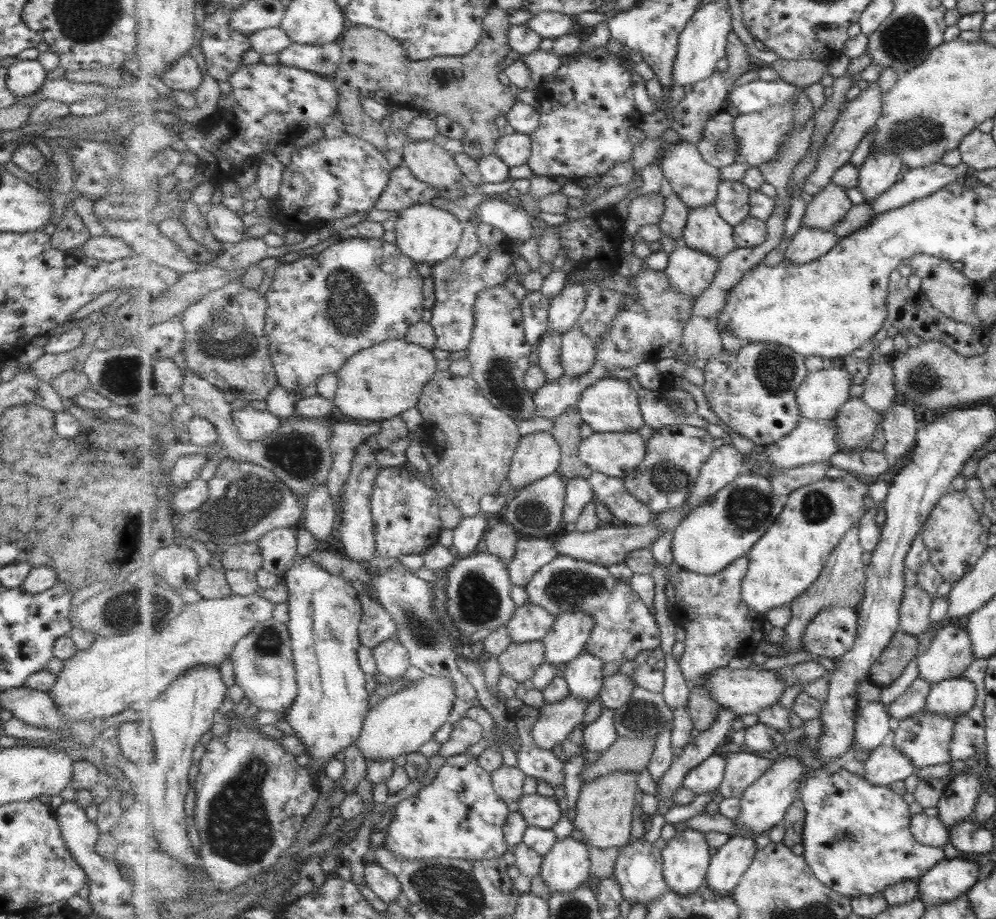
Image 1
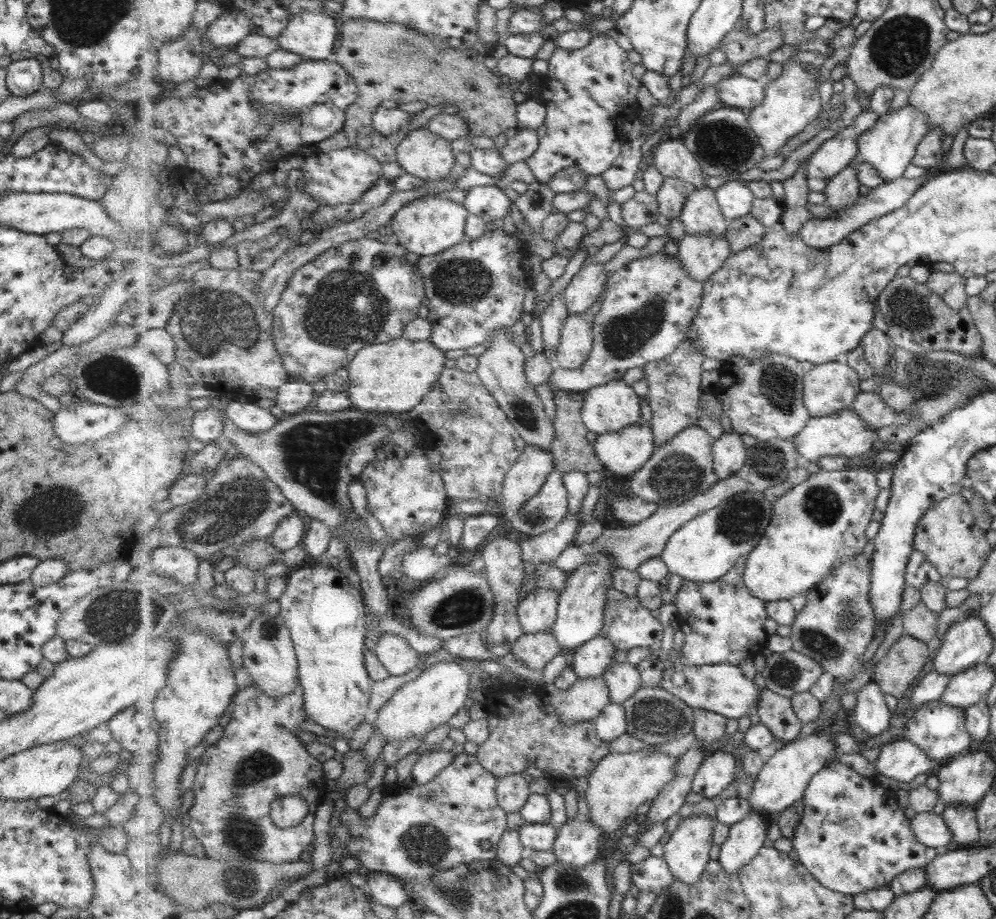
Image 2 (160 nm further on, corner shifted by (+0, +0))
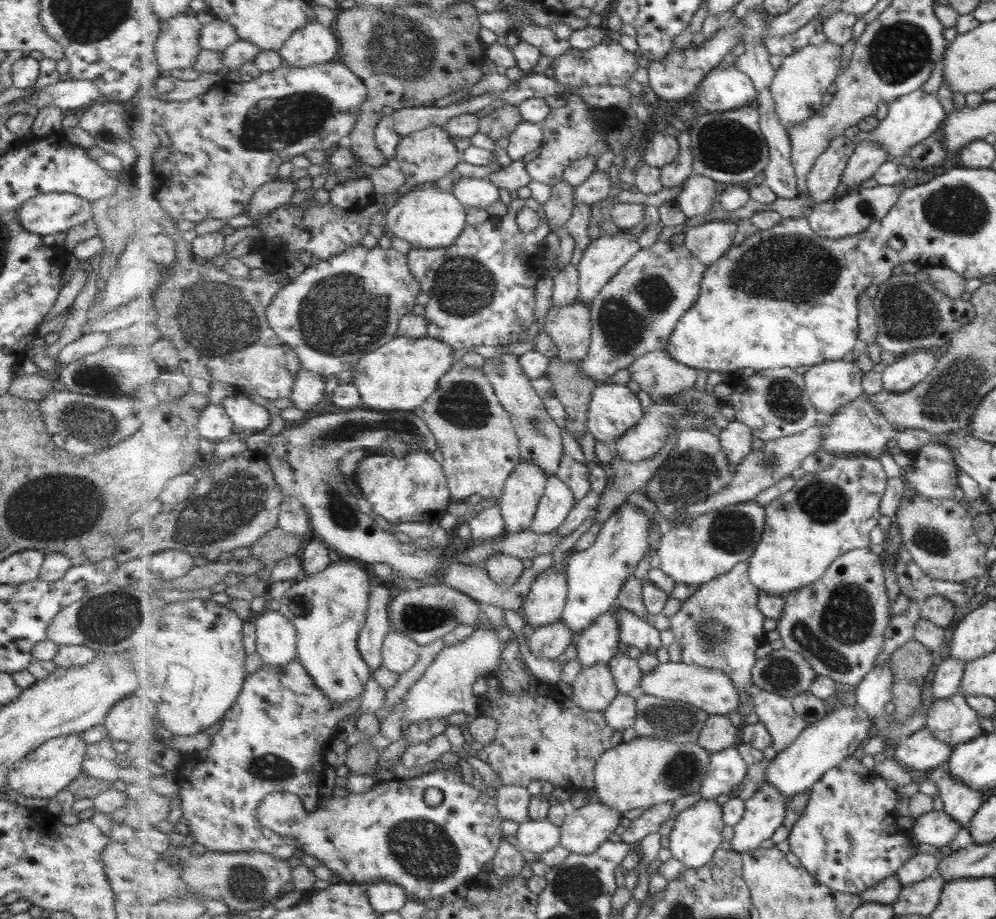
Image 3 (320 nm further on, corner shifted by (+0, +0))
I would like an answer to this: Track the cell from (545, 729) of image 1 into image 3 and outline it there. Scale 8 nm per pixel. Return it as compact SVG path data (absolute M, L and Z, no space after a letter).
M610 666L584 667L572 686L571 700L586 711L604 711L620 693Z

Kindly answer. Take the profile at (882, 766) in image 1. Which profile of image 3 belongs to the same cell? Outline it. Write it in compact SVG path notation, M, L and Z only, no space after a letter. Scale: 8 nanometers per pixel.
M924 727L898 740L893 758L903 769L927 772L945 765L951 751L948 744L941 742Z

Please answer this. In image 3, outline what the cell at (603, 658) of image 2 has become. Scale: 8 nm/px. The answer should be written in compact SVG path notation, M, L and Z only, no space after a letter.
M609 611L576 637L577 658L584 667L607 665L619 654L619 644L622 642L619 627L615 612Z

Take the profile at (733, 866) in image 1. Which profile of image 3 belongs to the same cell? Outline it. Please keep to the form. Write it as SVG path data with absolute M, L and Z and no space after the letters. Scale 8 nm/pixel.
M760 782L754 795L746 800L743 819L734 827L735 837L730 842L731 850L743 856L758 850L761 842L771 839L786 820L790 799L775 785Z

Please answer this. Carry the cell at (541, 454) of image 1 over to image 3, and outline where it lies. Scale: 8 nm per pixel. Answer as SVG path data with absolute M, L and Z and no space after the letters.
M520 463L515 468L506 482L503 496L499 499L506 534L532 528L549 480L547 473L539 465Z

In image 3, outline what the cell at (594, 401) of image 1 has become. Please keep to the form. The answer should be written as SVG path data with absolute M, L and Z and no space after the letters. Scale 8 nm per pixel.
M621 384L599 385L589 405L588 432L596 440L614 446L639 421L646 410L637 393Z

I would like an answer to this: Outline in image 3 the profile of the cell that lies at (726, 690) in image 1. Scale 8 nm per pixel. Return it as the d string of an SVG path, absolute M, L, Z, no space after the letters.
M681 662L662 663L641 679L640 693L652 694L659 698L690 702L706 710L709 714L728 715L739 710L741 693L734 680L720 668L707 668Z

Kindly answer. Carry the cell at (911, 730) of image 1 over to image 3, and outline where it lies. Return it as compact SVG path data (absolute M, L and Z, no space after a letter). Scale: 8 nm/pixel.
M959 694L944 699L932 699L925 728L941 742L953 748L956 744L979 736L980 718Z

